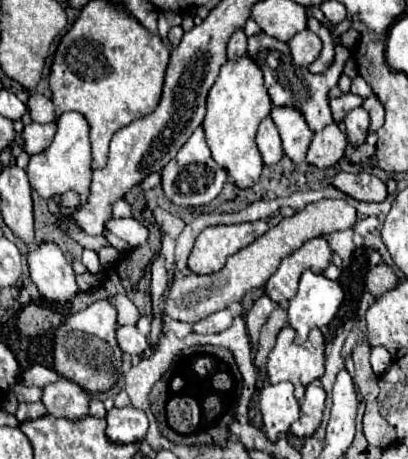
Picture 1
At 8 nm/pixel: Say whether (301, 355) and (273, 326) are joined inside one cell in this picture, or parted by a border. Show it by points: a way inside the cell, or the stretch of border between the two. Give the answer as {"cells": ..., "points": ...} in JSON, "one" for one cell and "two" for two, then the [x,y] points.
{"cells":"two","points":[[266,374],[267,359],[270,355],[270,352],[274,349],[278,334],[280,333],[280,330],[284,328],[284,326],[289,325]]}

